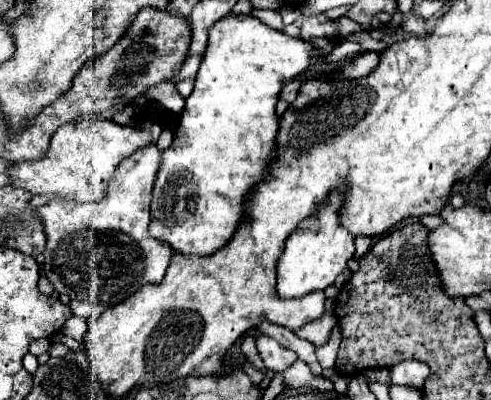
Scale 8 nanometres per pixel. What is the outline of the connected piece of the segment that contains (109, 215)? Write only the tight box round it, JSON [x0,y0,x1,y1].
[36,147,172,307]

